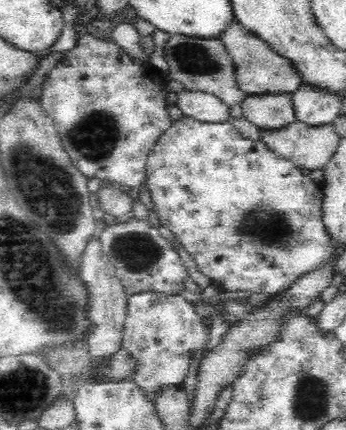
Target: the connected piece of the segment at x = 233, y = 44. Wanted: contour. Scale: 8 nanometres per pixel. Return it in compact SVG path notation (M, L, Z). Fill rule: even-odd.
M237 20L220 37L220 40L232 56L235 80L241 92L247 95L292 94L302 84L290 61L272 51L267 43L252 35Z

